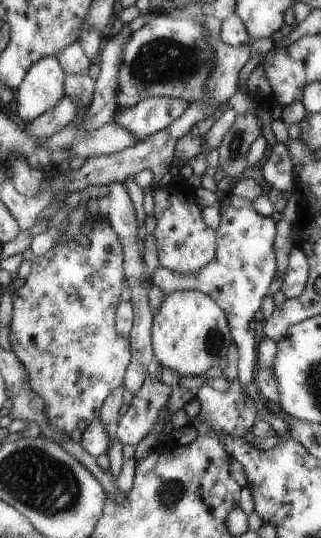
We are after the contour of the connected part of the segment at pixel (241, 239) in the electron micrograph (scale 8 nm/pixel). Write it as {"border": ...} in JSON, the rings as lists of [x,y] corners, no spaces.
{"border":[[[227,194],[229,203],[219,208],[220,221],[216,228],[216,252],[212,261],[196,273],[178,273],[161,266],[149,274],[150,283],[166,295],[173,291],[196,290],[209,295],[217,306],[228,315],[229,330],[238,350],[237,377],[242,391],[252,382],[255,370],[255,322],[253,312],[259,308],[271,278],[275,276],[275,252],[273,236],[275,222],[271,217],[259,214],[252,201]]]}

